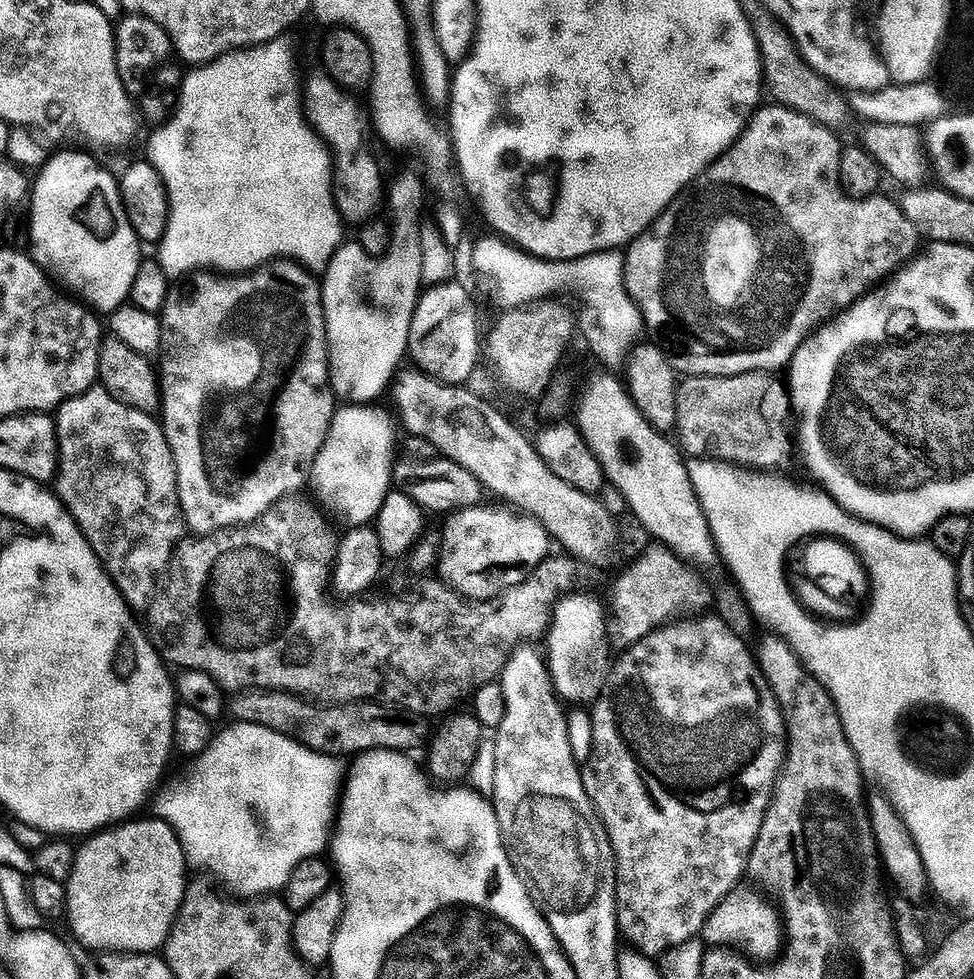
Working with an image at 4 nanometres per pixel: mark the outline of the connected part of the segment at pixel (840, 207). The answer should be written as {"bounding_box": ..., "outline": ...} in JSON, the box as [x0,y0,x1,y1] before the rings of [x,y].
{"bounding_box":[624,107,922,377],"outline":[[[761,107],[749,120],[747,128],[736,139],[736,143],[720,159],[714,161],[692,185],[685,188],[677,196],[676,201],[626,248],[624,256],[626,290],[632,301],[639,306],[640,313],[644,315],[647,335],[657,345],[665,349],[672,348],[668,361],[681,377],[741,376],[747,372],[769,374],[768,372],[776,372],[782,367],[785,369],[798,349],[804,345],[804,341],[817,329],[839,316],[841,312],[845,312],[853,304],[857,304],[881,282],[887,281],[893,273],[903,268],[917,255],[916,247],[922,244],[919,230],[906,218],[903,207],[887,200],[884,194],[868,196],[864,200],[852,200],[844,195],[844,190],[840,187],[842,143],[840,144],[841,137],[835,131],[794,109],[769,107]]]}

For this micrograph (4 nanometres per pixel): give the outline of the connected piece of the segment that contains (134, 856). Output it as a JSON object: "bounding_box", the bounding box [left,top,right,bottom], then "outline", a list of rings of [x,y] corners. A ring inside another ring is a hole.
{"bounding_box":[66,818,190,954],"outline":[[[153,818],[153,820],[142,820],[137,822],[126,822],[121,826],[113,826],[105,831],[97,832],[91,838],[83,841],[84,845],[76,848],[76,861],[74,862],[74,870],[70,874],[70,878],[66,882],[66,917],[68,916],[68,924],[72,927],[72,936],[81,945],[81,949],[87,950],[93,954],[119,953],[119,954],[156,954],[163,949],[168,942],[168,936],[172,932],[172,924],[180,915],[180,907],[184,901],[184,893],[190,887],[188,881],[188,872],[190,873],[190,865],[188,857],[184,855],[184,848],[180,844],[172,825],[166,820]]]}

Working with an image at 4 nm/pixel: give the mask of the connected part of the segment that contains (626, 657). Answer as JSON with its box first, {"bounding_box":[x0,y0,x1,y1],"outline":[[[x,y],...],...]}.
{"bounding_box":[582,614,788,958],"outline":[[[716,614],[696,616],[693,620],[679,620],[653,630],[631,645],[626,650],[629,652],[622,653],[617,664],[615,661],[611,665],[600,699],[595,701],[591,709],[592,753],[588,756],[588,765],[585,763],[582,768],[586,794],[592,799],[601,822],[605,824],[616,855],[616,898],[619,907],[623,911],[625,908],[640,923],[644,936],[637,938],[635,947],[649,958],[658,958],[668,948],[697,939],[705,931],[708,917],[739,886],[740,879],[744,876],[744,867],[749,867],[752,847],[762,830],[762,822],[773,802],[784,763],[788,759],[788,730],[784,727],[784,715],[757,657],[744,645],[745,637],[737,636],[731,626]]]}

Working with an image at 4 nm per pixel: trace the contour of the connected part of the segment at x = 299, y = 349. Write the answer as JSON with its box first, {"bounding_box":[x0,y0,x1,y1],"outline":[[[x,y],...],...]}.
{"bounding_box":[158,258,338,534],"outline":[[[281,258],[275,262],[269,262],[255,270],[249,271],[247,274],[221,274],[216,270],[196,270],[187,278],[181,279],[180,284],[169,291],[166,298],[166,306],[162,313],[162,323],[164,326],[164,347],[162,349],[162,357],[164,361],[158,364],[158,375],[160,378],[160,386],[162,389],[162,427],[170,450],[174,454],[174,462],[176,463],[176,473],[178,474],[178,490],[180,491],[180,508],[184,511],[184,519],[187,527],[192,528],[193,533],[207,534],[210,532],[218,532],[225,528],[233,528],[236,525],[241,525],[245,522],[255,522],[261,516],[266,514],[271,507],[277,504],[278,501],[289,497],[291,494],[297,493],[300,487],[309,483],[309,472],[312,471],[312,463],[318,458],[319,451],[322,450],[323,444],[326,442],[327,432],[331,428],[332,417],[338,411],[338,400],[332,391],[332,373],[328,362],[328,331],[326,330],[326,318],[324,317],[324,293],[322,284],[319,279],[316,280],[311,271],[305,268],[303,264],[297,263],[295,260]]]}

